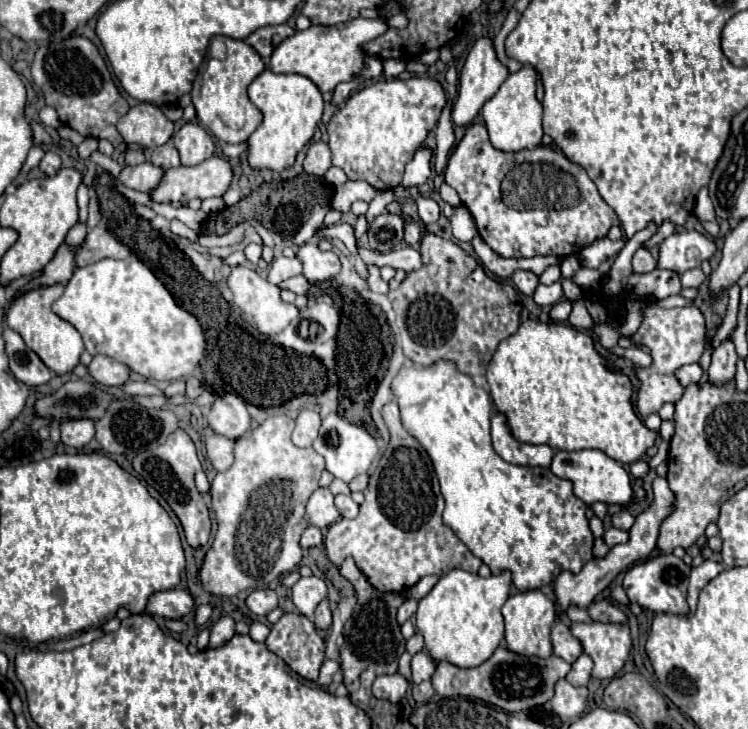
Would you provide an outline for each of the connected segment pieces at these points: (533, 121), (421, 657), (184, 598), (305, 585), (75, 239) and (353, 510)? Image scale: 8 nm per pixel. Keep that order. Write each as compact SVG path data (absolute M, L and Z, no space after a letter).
M523 66L519 72L509 74L509 78L501 84L497 94L483 104L481 116L483 116L485 126L489 130L491 144L497 150L517 152L517 150L535 148L541 144L543 108L535 98L535 86L537 86L537 70L533 66Z
M423 650L413 656L411 660L411 670L413 670L413 684L421 684L423 680L431 680L435 674L435 660Z
M173 588L173 590L157 592L155 596L151 596L145 612L151 612L163 618L183 618L191 614L193 608L195 608L193 596L187 590Z
M309 576L309 578L299 578L299 582L293 586L293 604L297 606L297 610L307 616L309 620L313 620L315 616L315 608L329 596L327 592L327 584L325 580L317 578L317 576Z
M79 221L76 226L71 228L65 238L65 243L71 247L79 246L87 235L87 227L85 225Z
M339 494L339 496L335 496L335 504L337 504L343 518L355 518L359 514L359 506L353 502L351 496Z

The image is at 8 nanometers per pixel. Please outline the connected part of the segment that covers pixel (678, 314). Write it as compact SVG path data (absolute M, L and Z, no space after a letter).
M653 302L647 304L645 320L639 326L637 334L633 336L633 340L639 340L651 348L651 358L653 358L653 364L639 372L641 388L637 394L637 410L641 416L657 412L665 402L675 402L683 394L683 388L673 378L673 370L683 364L697 362L701 358L703 336L705 336L705 318L701 310L697 308L663 310L663 308L655 308Z

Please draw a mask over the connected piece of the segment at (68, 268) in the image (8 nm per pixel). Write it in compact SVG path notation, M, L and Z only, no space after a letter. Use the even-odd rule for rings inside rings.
M65 244L57 250L55 258L43 268L43 276L37 278L35 282L31 282L27 288L35 288L35 286L45 286L45 284L67 284L69 278L73 276L73 270L75 270L75 250L67 248Z

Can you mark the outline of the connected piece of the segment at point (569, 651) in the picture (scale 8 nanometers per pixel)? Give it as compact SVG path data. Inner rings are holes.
M555 622L551 630L551 642L553 642L553 654L567 662L575 662L583 652L579 640L571 634L569 626L563 622Z

